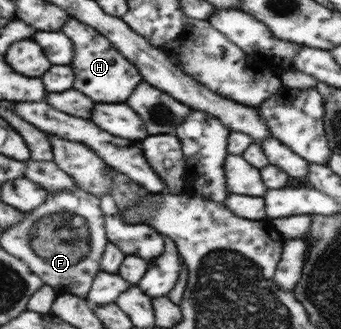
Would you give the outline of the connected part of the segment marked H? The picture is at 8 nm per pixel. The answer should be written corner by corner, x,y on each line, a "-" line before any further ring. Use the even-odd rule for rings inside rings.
69,19
60,29
74,43
75,57
71,67
75,71
75,89
93,99
95,103
123,103
133,93
133,89
142,82
136,65
129,61
113,44
89,25

